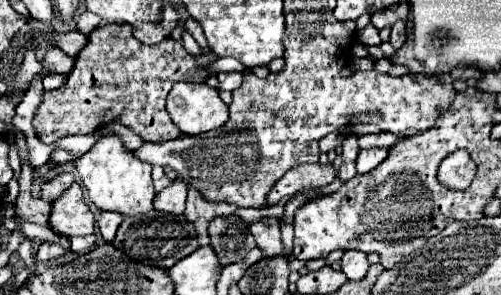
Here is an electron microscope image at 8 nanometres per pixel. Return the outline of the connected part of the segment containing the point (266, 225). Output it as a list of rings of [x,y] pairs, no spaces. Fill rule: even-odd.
[[[262,217],[256,223],[250,223],[250,233],[256,239],[256,245],[266,253],[266,257],[288,255],[280,241],[280,219],[278,217]]]

